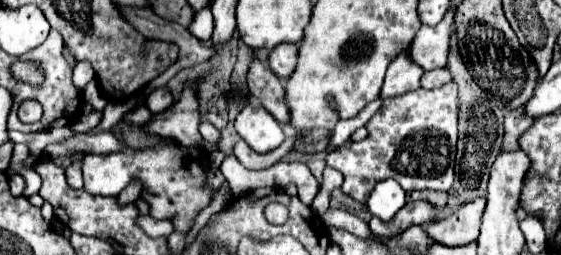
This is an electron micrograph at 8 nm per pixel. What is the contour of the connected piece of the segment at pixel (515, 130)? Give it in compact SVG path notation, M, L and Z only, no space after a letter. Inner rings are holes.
M522 108L512 110L506 114L504 120L504 140L502 140L502 150L518 150L518 138L522 132L526 132L526 128L530 128L534 120L526 118L522 114Z

